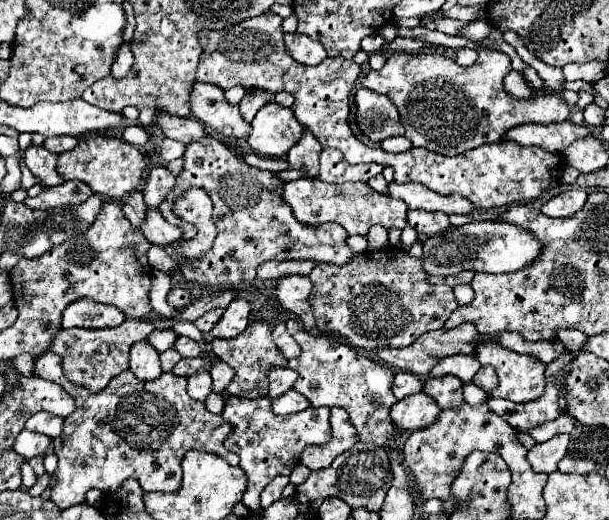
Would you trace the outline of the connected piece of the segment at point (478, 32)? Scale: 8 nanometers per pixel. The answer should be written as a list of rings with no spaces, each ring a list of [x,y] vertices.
[[[471,21],[469,25],[465,25],[465,29],[463,29],[463,37],[467,37],[467,39],[471,39],[471,41],[475,41],[475,43],[481,43],[481,41],[485,41],[487,37],[489,37],[489,21]]]

